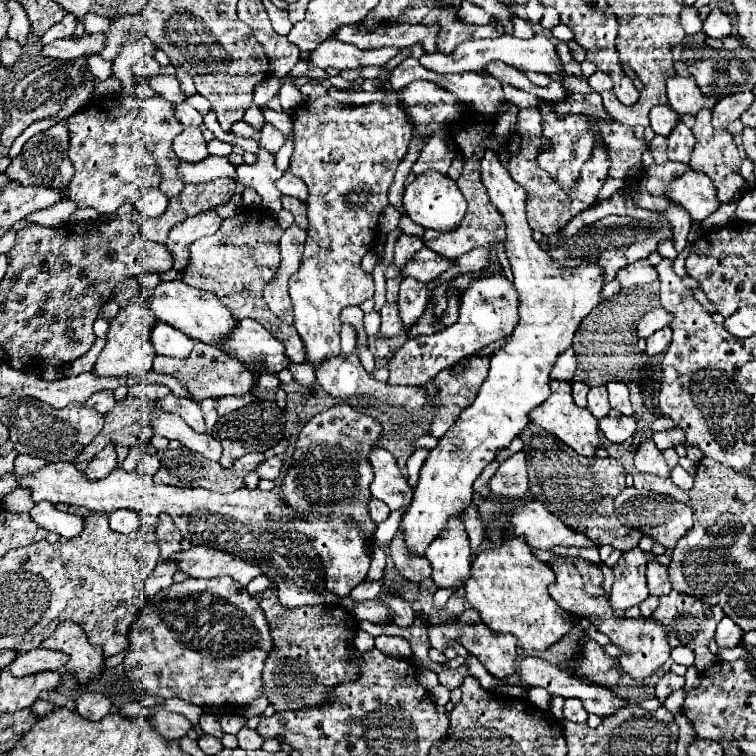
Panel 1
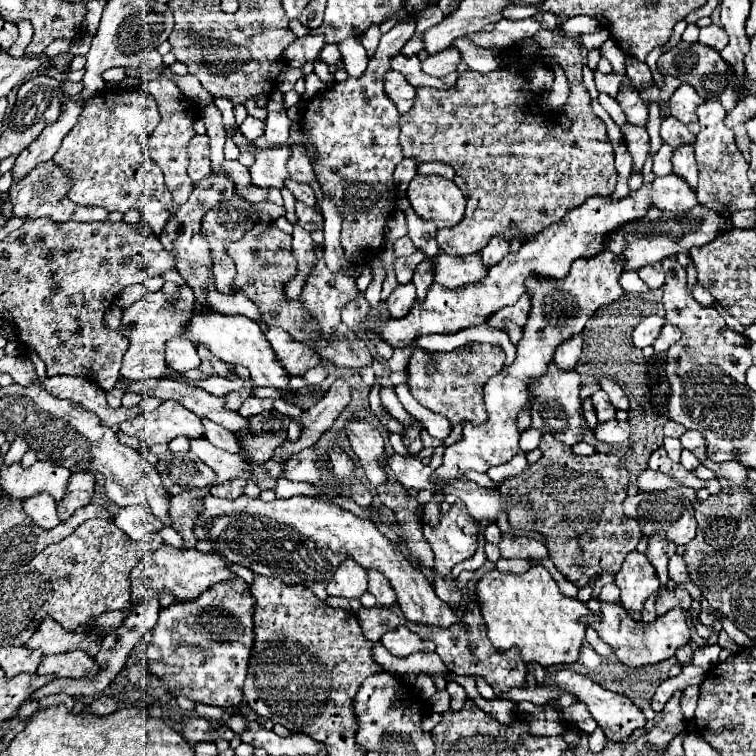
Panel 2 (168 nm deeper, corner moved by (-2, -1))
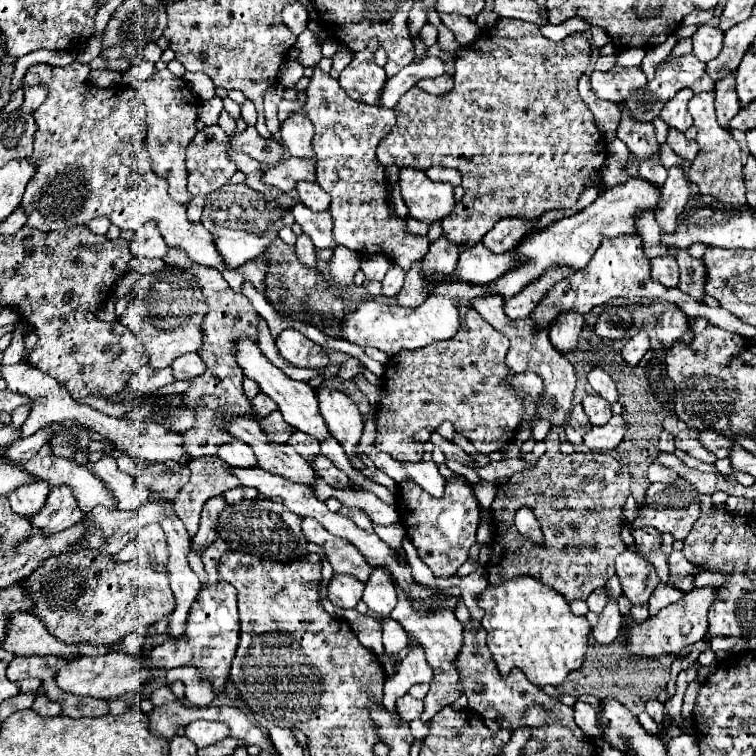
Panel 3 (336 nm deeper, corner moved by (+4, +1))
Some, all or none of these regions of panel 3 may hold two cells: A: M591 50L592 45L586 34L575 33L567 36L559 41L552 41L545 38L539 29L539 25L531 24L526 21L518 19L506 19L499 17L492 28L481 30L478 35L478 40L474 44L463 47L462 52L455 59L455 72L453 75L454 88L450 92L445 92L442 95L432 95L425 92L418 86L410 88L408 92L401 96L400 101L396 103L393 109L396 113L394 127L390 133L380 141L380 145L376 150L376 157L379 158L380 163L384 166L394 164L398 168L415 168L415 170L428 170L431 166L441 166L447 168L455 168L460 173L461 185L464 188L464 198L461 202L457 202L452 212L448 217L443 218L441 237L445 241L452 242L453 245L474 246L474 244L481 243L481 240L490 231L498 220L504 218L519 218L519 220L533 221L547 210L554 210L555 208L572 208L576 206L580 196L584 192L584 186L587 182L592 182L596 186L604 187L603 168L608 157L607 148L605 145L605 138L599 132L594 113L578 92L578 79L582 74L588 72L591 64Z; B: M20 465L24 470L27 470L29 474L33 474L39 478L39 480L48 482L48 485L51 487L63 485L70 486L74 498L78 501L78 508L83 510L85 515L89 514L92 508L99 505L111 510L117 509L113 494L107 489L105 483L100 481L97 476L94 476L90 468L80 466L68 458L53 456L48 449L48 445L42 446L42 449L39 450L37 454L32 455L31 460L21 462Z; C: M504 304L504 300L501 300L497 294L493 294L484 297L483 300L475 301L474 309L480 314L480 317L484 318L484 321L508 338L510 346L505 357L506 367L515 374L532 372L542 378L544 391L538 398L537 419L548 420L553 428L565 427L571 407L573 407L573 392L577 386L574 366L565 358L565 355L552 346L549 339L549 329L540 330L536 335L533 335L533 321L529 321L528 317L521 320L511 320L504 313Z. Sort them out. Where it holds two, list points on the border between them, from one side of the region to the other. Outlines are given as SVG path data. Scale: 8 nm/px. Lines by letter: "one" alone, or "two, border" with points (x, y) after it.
A: one
B: one
C: one

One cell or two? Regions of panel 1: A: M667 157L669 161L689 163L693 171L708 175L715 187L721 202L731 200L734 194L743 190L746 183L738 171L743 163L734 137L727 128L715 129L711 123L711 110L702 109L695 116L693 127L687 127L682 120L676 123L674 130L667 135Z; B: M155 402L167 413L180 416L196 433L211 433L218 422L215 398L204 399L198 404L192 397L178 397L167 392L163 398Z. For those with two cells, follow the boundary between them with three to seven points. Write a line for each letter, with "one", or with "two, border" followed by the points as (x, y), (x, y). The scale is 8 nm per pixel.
A: two, border (691, 128), (694, 143), (690, 152), (689, 162)
B: two, border (199, 404), (204, 427), (207, 431)

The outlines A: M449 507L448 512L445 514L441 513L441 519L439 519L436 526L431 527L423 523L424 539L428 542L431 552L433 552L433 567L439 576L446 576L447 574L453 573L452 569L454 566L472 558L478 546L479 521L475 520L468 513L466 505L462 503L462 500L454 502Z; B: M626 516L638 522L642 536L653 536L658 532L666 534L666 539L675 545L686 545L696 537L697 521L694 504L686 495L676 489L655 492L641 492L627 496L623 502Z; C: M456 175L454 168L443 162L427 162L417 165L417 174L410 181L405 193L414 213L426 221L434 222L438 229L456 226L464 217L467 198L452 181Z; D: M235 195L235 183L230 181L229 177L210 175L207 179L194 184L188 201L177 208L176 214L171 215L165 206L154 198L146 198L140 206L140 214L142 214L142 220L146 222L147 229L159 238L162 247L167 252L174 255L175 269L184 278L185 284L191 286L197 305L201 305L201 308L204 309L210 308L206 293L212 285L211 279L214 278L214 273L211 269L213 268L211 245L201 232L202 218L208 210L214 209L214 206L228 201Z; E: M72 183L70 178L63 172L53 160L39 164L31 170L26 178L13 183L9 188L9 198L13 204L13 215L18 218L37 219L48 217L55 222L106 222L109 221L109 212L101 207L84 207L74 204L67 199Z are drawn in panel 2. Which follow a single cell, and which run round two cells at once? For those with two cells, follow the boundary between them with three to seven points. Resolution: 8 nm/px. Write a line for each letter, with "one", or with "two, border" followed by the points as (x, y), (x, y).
A: one
B: one
C: two, border (417, 173), (440, 175), (451, 180)
D: two, border (171, 215), (159, 233), (159, 237)
E: one

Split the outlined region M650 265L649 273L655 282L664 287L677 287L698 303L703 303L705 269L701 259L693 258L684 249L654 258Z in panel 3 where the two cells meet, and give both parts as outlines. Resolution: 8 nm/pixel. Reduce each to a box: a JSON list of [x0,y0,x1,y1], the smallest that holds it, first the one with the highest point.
[[674,249,705,303],[650,253,679,287]]

